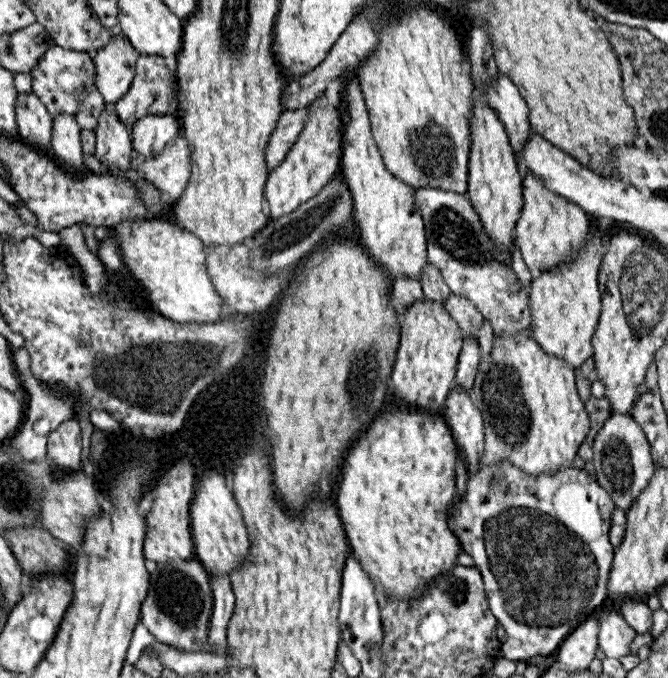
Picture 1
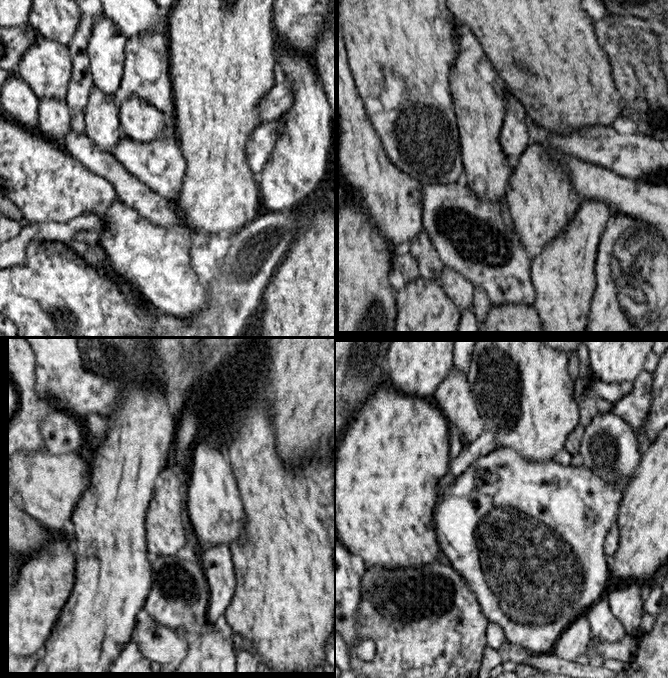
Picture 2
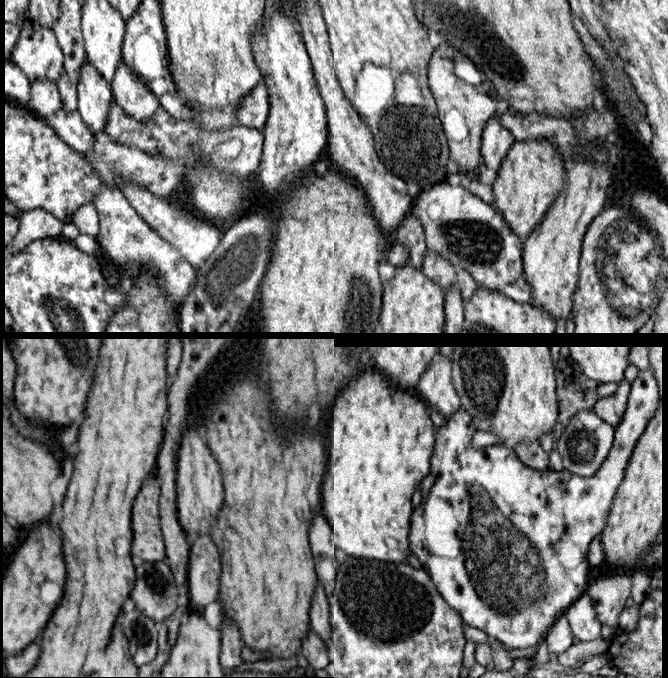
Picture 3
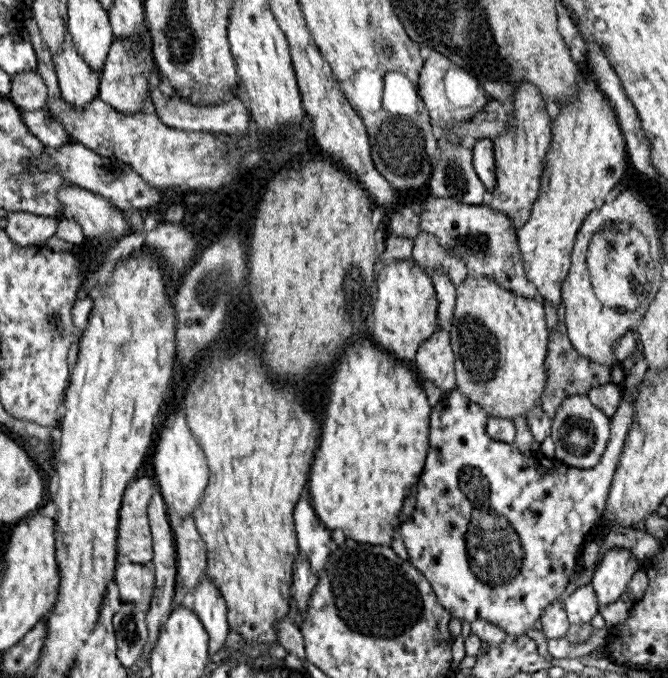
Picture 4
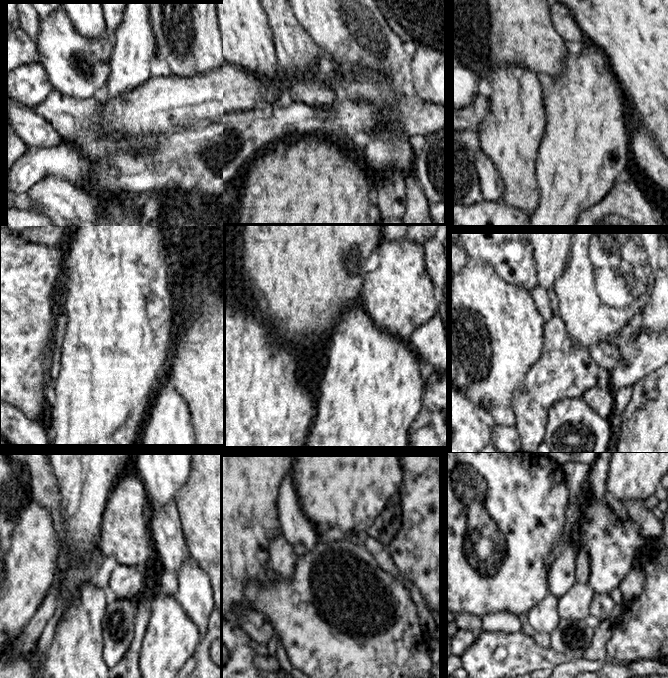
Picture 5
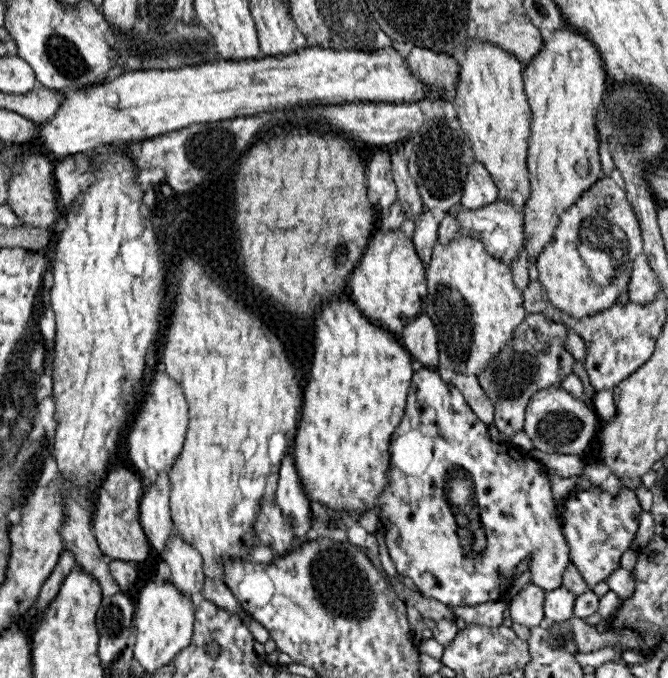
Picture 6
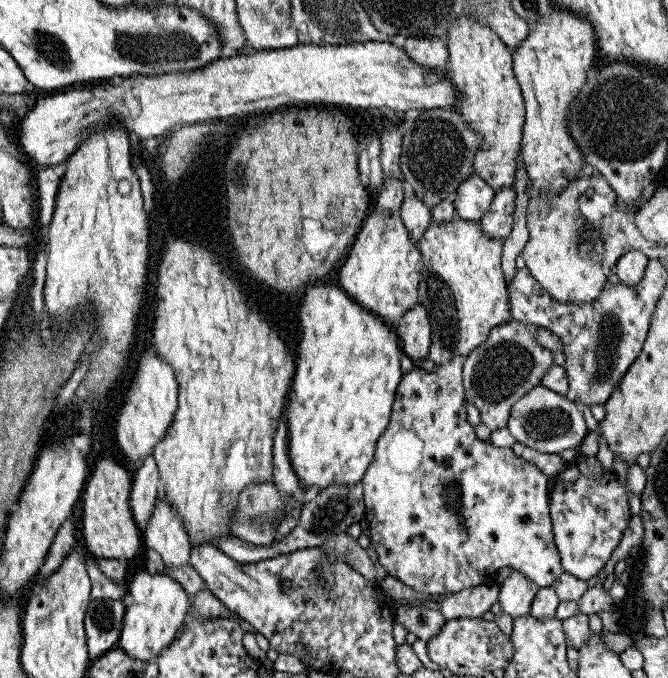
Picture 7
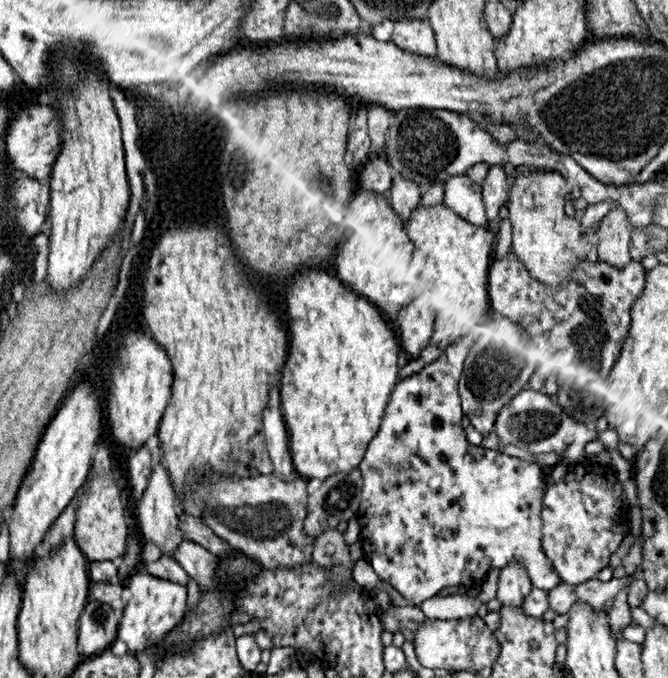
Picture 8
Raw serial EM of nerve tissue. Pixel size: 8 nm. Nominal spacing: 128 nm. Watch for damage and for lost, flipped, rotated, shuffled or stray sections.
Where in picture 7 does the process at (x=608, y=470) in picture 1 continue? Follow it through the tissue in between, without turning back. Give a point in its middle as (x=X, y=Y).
(x=543, y=420)

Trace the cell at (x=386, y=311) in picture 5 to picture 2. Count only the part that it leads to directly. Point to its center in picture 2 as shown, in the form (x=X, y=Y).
(x=421, y=357)

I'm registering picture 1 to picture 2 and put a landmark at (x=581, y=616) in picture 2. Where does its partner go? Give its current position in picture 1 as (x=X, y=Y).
(x=579, y=613)

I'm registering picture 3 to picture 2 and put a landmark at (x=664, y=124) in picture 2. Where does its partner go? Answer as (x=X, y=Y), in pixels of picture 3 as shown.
(x=658, y=126)

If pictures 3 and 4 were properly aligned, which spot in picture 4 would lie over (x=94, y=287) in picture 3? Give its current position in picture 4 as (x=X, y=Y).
(x=90, y=295)

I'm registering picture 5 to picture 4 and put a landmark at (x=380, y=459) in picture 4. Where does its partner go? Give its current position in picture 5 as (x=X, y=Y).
(x=373, y=464)

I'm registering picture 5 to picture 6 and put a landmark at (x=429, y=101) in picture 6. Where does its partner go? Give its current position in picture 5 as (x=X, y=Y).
(x=427, y=97)

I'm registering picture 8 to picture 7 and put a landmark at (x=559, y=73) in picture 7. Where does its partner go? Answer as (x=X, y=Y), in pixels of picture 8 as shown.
(x=554, y=70)

